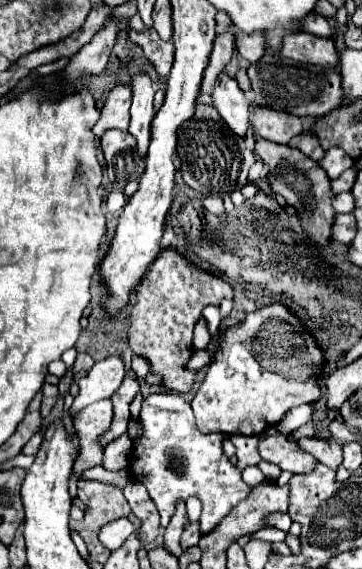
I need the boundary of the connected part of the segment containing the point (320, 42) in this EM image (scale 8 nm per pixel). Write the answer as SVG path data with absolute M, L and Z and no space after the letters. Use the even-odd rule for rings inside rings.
M309 32L285 34L279 54L285 58L291 58L291 60L297 60L297 62L309 62L309 64L319 64L319 66L337 66L339 64L333 40L313 36Z

